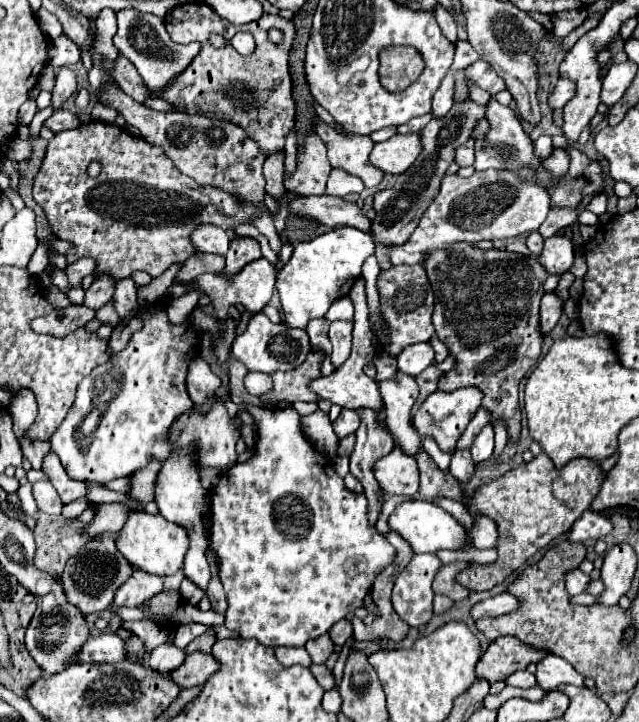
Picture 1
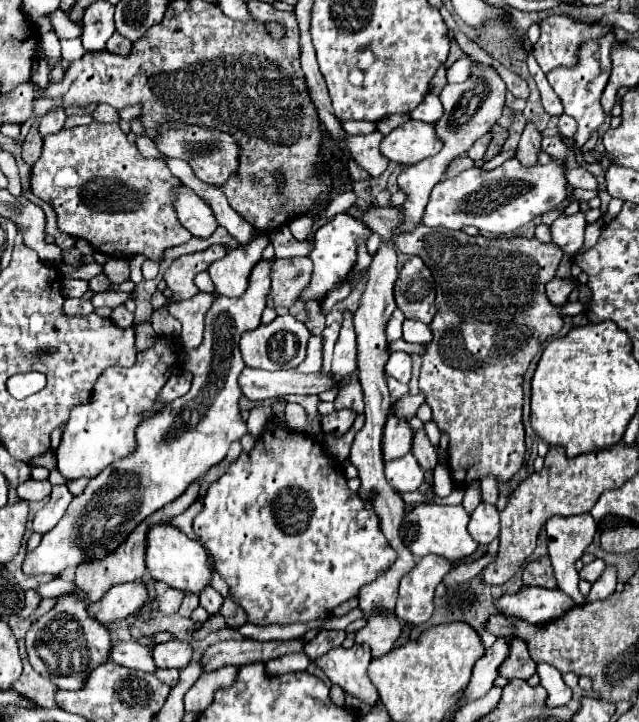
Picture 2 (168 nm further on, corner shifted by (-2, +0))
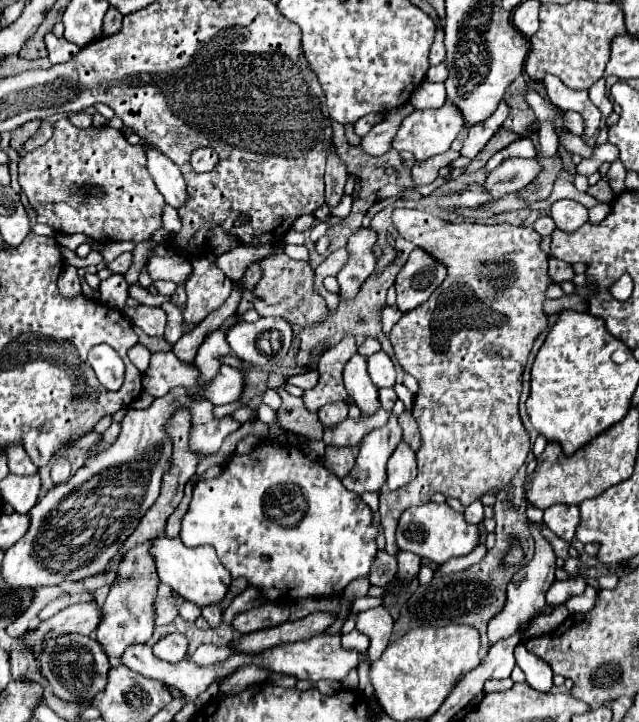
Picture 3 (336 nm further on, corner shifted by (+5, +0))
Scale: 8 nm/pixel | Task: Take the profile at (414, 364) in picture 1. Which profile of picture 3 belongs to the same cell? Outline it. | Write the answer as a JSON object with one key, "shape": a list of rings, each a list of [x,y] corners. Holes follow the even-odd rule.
{"shape":[[[378,351],[368,357],[368,375],[372,377],[372,383],[376,387],[394,387],[396,383],[396,371],[394,363],[384,351]]]}

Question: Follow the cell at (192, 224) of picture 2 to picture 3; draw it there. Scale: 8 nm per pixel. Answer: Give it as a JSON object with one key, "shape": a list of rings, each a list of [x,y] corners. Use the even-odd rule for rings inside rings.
{"shape":[[[146,143],[146,157],[148,157],[148,171],[158,187],[158,191],[164,195],[164,199],[172,205],[172,207],[180,207],[186,199],[188,199],[188,191],[184,185],[184,177],[178,169],[178,165],[174,165],[168,157],[164,157],[164,153],[160,153],[160,149],[156,149],[154,145]]]}

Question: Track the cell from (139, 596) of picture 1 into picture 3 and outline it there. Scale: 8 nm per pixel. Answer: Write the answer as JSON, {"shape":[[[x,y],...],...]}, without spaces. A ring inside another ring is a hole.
{"shape":[[[96,601],[70,605],[62,611],[58,611],[54,617],[42,621],[34,631],[24,633],[20,637],[20,641],[24,641],[24,645],[32,653],[38,653],[42,641],[46,641],[46,639],[56,639],[56,637],[70,635],[70,633],[90,635],[96,629],[96,625],[100,623],[100,619],[102,619],[102,607]]]}

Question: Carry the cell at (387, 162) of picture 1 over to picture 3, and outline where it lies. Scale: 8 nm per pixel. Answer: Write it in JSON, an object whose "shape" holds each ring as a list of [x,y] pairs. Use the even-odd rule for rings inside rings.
{"shape":[[[446,101],[440,109],[422,109],[422,111],[414,111],[410,113],[404,123],[400,125],[392,147],[396,151],[410,151],[414,153],[416,161],[426,161],[438,153],[444,153],[450,149],[452,141],[464,131],[466,121],[462,117],[462,113],[452,105],[452,101]]]}

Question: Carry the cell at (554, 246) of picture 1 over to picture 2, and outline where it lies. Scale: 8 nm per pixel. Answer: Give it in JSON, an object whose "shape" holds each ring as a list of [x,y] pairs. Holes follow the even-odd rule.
{"shape":[[[577,213],[573,217],[559,215],[551,225],[551,241],[563,249],[565,255],[573,257],[583,245],[583,231],[585,231],[585,215]]]}

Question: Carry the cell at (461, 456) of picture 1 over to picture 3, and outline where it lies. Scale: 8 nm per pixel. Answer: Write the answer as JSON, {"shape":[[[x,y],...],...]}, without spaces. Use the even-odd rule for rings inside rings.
{"shape":[[[426,503],[420,507],[408,507],[398,523],[396,529],[396,543],[402,551],[416,553],[424,559],[430,559],[432,563],[446,563],[452,557],[468,555],[478,543],[480,543],[480,531],[478,525],[466,523],[462,513],[456,513],[446,503]]]}

